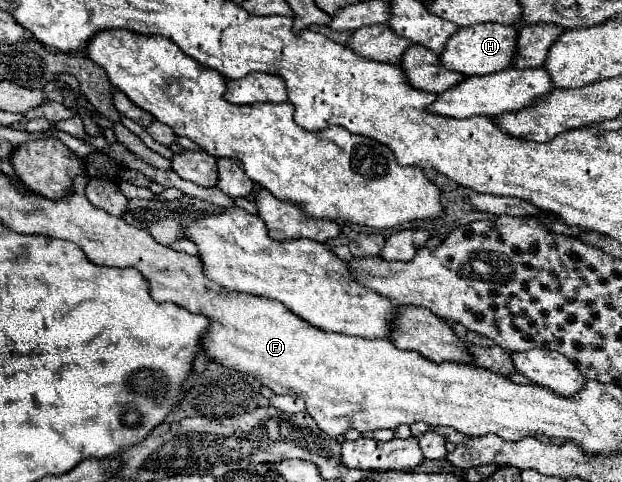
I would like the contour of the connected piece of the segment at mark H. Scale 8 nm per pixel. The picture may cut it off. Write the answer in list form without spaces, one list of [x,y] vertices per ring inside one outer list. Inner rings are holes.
[[[473,24],[467,28],[459,28],[445,44],[445,50],[439,54],[441,64],[447,70],[465,74],[465,76],[483,76],[491,72],[499,72],[509,68],[511,54],[515,54],[515,26],[505,24]]]

